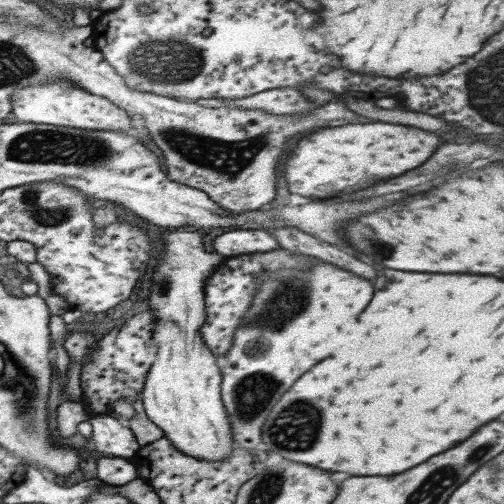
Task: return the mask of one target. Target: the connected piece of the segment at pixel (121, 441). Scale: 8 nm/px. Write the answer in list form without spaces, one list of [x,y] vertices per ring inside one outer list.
[[[93,416],[89,422],[93,426],[91,444],[99,456],[135,458],[141,450],[135,432],[127,424],[119,424],[113,416]]]

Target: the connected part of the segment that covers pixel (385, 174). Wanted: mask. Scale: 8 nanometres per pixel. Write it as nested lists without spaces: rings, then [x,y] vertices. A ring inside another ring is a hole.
[[[381,122],[335,126],[301,138],[285,162],[283,174],[291,194],[299,194],[303,198],[333,198],[363,190],[383,182],[385,178],[395,178],[417,168],[431,156],[431,152],[437,150],[439,144],[441,138],[433,132],[409,126]]]

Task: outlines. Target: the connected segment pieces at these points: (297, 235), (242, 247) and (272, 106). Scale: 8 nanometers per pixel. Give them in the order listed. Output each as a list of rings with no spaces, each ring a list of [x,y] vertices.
[[[281,228],[275,232],[275,240],[277,244],[283,248],[283,250],[293,250],[293,252],[299,252],[299,254],[307,254],[307,256],[315,256],[315,258],[321,258],[333,266],[339,266],[347,272],[353,272],[355,276],[361,276],[361,278],[367,278],[371,280],[375,276],[373,268],[359,262],[357,258],[341,252],[339,248],[335,246],[329,246],[309,234],[303,234],[295,228]]]
[[[229,230],[213,240],[213,254],[235,258],[241,254],[257,254],[275,250],[275,240],[261,230]]]
[[[273,88],[263,90],[259,94],[253,94],[243,100],[195,100],[197,106],[203,108],[261,108],[267,114],[281,116],[281,114],[293,114],[307,108],[315,108],[315,104],[309,104],[307,98],[297,88]]]

